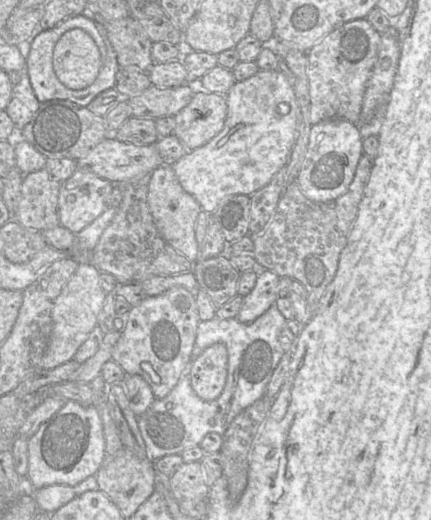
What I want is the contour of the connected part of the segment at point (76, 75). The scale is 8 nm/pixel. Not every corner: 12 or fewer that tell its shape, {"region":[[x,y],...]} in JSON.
{"region":[[82,29],[60,37],[52,62],[71,90],[92,85],[99,49]]}

